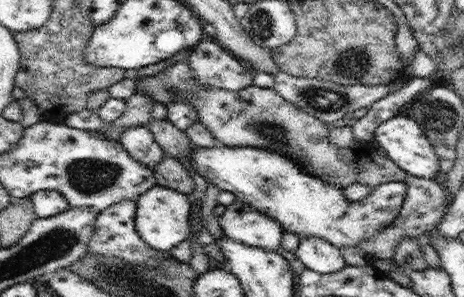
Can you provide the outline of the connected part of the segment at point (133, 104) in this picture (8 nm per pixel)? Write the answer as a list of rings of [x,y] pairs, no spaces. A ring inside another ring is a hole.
[[[135,91],[127,100],[126,110],[122,113],[122,117],[106,124],[106,127],[98,131],[98,134],[102,134],[104,138],[114,139],[114,142],[120,142],[120,136],[122,132],[126,132],[126,128],[138,128],[152,121],[154,104],[156,101],[149,94]]]

